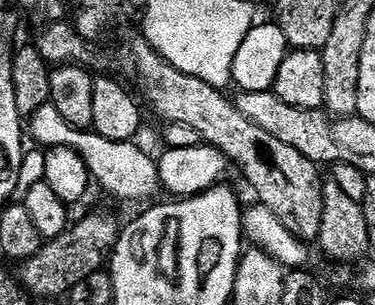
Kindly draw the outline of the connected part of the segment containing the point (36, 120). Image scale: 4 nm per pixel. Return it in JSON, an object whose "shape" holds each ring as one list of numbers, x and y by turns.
{"shape":[[49,101,35,111,30,117,30,135,37,139,44,149,53,147,73,147,88,162,95,182,112,189,122,199,148,199,159,187,162,187,160,165,155,158,151,159,135,142,119,143,97,135,95,130,81,129,62,117,56,104]]}

